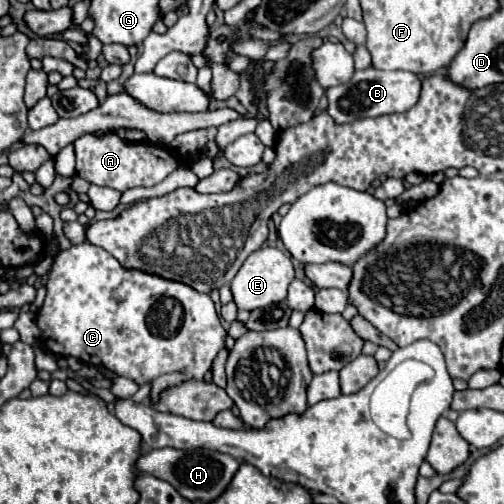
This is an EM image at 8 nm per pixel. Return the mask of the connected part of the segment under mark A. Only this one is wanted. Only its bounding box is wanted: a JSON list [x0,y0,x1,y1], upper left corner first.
[73,132,179,192]

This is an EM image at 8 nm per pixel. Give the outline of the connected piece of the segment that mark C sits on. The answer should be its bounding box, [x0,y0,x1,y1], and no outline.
[35,242,227,404]

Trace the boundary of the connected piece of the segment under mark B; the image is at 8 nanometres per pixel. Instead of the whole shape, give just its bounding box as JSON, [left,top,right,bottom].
[325,66,421,124]

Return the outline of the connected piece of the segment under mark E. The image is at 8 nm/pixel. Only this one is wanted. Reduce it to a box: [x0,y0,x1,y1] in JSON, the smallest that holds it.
[231,246,295,310]

